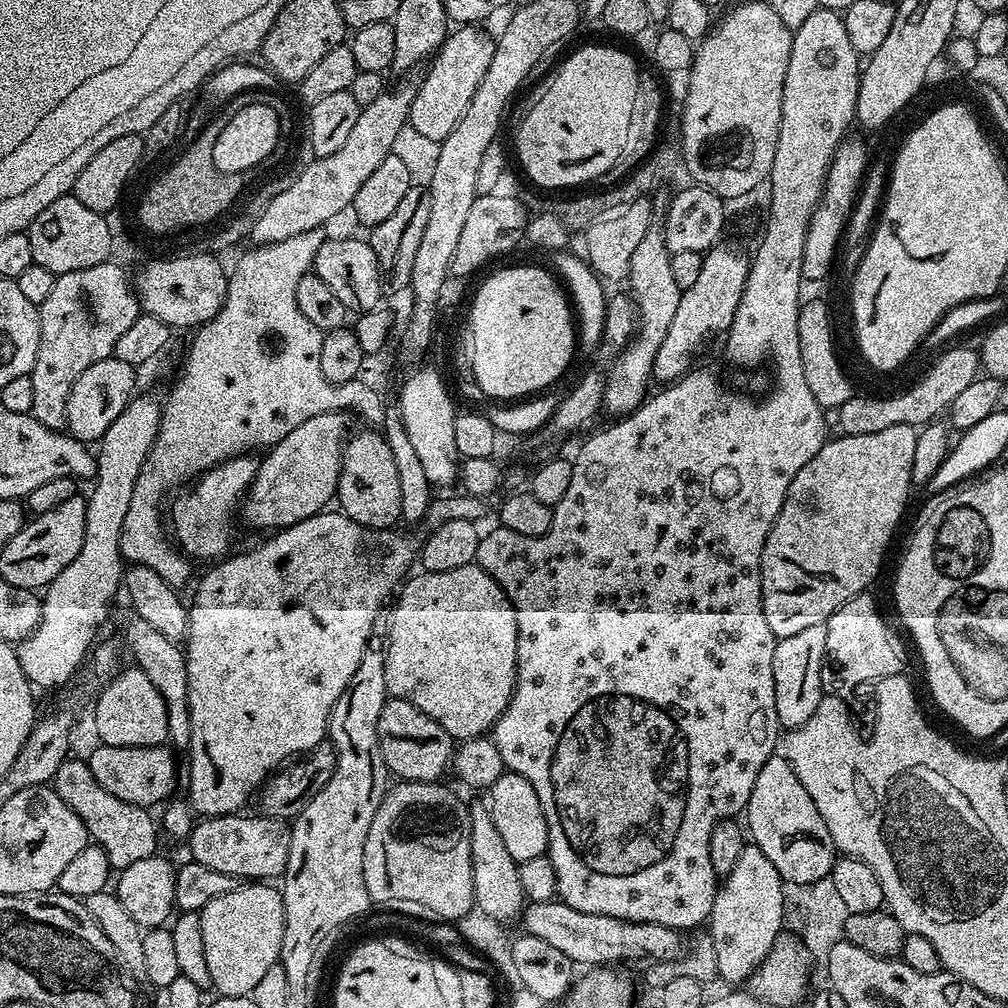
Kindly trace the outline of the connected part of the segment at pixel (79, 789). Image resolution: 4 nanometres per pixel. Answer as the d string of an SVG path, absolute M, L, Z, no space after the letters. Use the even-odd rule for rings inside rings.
M87 759L64 760L62 766L58 766L58 774L52 779L51 787L55 788L58 798L62 798L62 802L66 802L66 806L70 806L70 810L74 810L74 814L78 814L78 818L82 818L91 843L106 850L106 858L111 862L113 869L123 870L126 866L134 866L134 862L142 862L142 858L157 855L156 828L158 832L158 824L157 821L156 824L152 821L153 813L147 808L139 808L122 802L122 798L114 798L114 794L110 794L110 790L102 790L102 786L98 786L98 778L94 778L94 774L90 774Z

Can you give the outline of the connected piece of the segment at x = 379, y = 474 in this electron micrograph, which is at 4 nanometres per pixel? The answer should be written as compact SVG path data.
M367 430L349 435L344 450L344 460L340 464L340 477L336 487L335 499L339 511L367 528L391 528L401 523L402 493L398 482L398 469L394 466L394 454L390 454L390 446L383 435L376 430Z

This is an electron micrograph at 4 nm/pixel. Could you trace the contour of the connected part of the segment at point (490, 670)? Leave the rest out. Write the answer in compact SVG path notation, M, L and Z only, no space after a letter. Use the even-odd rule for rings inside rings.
M475 562L466 566L458 566L458 570L442 570L441 572L421 571L419 575L416 577L413 575L411 578L403 581L402 587L395 597L395 600L397 599L396 605L394 605L395 600L391 605L391 608L393 608L392 621L388 624L389 644L388 648L385 647L383 649L384 665L386 666L386 690L389 697L405 700L414 706L418 706L418 710L422 710L422 714L434 718L434 722L438 722L438 726L442 726L442 730L446 730L446 734L450 734L453 741L472 740L476 736L491 733L492 727L506 710L506 706L512 697L512 692L516 689L518 622L516 621L512 604L506 598L502 586L498 586L498 582L494 582L494 578L490 578L490 574L486 574L486 570L482 570L480 565Z

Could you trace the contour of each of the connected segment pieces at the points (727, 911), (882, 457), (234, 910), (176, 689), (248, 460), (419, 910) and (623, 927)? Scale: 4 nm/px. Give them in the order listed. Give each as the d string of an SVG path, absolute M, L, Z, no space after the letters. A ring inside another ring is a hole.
M745 843L742 854L738 854L738 862L734 862L734 870L723 877L722 883L716 889L712 915L706 921L708 936L712 939L710 951L716 962L716 976L724 979L728 986L736 986L744 975L755 973L760 963L770 954L770 950L776 940L782 935L780 927L784 924L784 891L786 885L784 879L774 870L774 862L762 854L762 850L756 844Z
M903 424L878 430L878 434L837 435L837 440L829 439L822 450L794 474L782 510L778 510L778 518L766 538L760 563L762 610L766 614L766 626L770 626L778 638L798 634L809 626L827 624L850 598L873 587L871 584L884 564L888 543L904 516L908 491L914 488L912 467L916 433L913 425Z
M248 882L222 898L214 898L201 908L202 946L206 946L206 967L210 970L212 988L222 996L251 996L254 986L280 958L282 934L284 933L284 898L264 882Z
M124 606L120 613L115 613L114 624L120 627L120 632L124 635L124 642L132 651L135 667L144 671L158 686L158 694L166 702L166 726L168 727L168 740L171 747L176 750L187 749L190 742L190 710L188 709L188 675L186 674L186 652L177 641L166 638L166 634L158 634L146 618L142 618L138 613L132 611L131 607Z
M248 454L230 458L197 476L175 497L177 500L172 504L170 532L185 556L193 561L216 562L229 551L227 548L232 544L232 519L235 516L237 519L238 509L256 473L257 461L252 459Z
M409 780L393 783L385 792L374 814L374 822L370 822L364 847L364 881L373 905L395 906L407 916L445 922L460 922L468 911L473 911L476 895L470 862L470 808L442 785Z
M559 898L529 903L522 913L523 920L527 935L542 938L542 942L562 950L576 966L616 966L621 963L619 960L670 961L682 952L681 933L677 929L658 926L658 922L630 922L606 914L586 914L566 906Z

